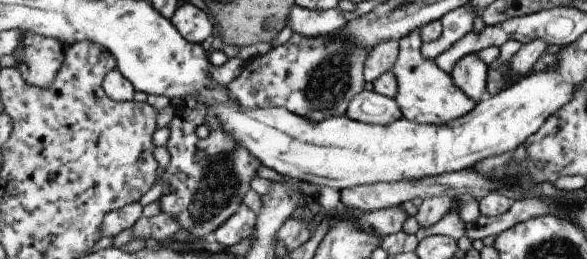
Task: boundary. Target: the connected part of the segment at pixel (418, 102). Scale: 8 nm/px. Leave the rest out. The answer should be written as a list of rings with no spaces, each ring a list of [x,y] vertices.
[[[419,29],[408,33],[406,37],[397,41],[398,55],[390,67],[390,73],[396,79],[395,101],[400,114],[406,120],[418,124],[442,124],[450,119],[462,117],[464,113],[472,110],[476,101],[468,99],[450,79],[449,75],[440,71],[432,59],[426,59],[420,53],[422,45],[418,35]]]

